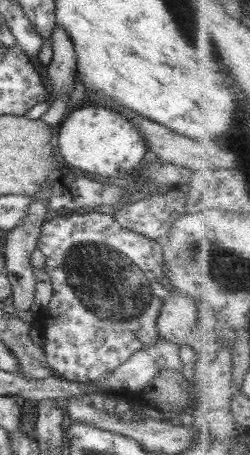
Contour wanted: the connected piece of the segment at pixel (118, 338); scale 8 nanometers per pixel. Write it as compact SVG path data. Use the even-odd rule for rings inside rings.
M96 211L59 214L41 225L37 249L45 255L45 266L43 269L49 274L49 278L51 279L53 296L51 296L51 300L49 300L49 304L47 304L45 308L41 308L34 313L34 327L41 332L41 336L45 339L45 342L43 342L43 350L46 354L47 364L55 370L57 376L79 384L91 384L99 380L104 380L104 378L106 378L107 375L111 375L111 372L115 371L119 365L125 363L133 353L145 349L145 347L149 347L153 345L155 341L159 340L157 334L158 316L165 299L167 299L174 290L171 281L167 279L167 273L165 273L162 248L162 241L151 240L141 234L132 232L132 230L127 230L127 227L119 225L112 215Z

